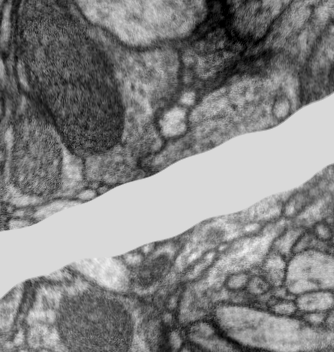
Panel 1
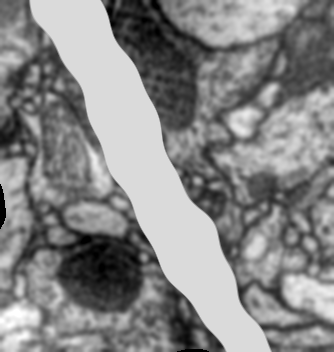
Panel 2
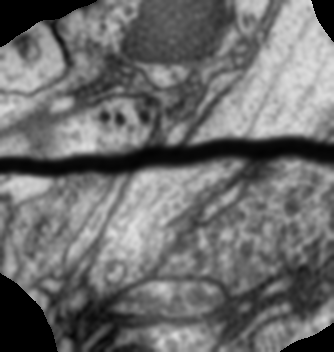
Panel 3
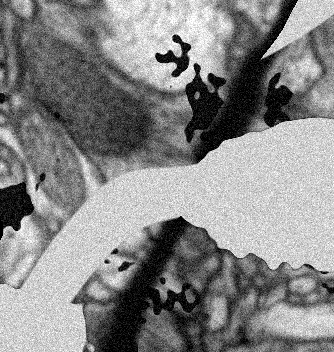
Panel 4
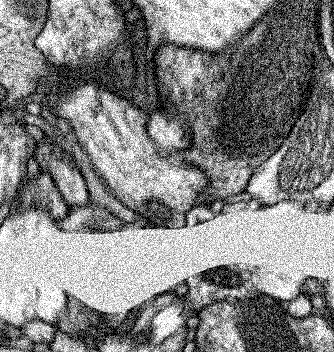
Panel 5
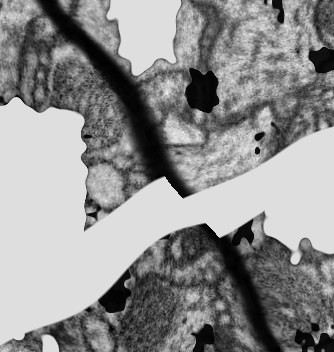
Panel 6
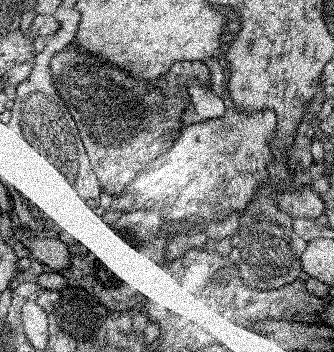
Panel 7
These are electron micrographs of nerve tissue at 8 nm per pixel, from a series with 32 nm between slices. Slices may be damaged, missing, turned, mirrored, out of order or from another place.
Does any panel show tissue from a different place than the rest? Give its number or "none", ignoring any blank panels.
3

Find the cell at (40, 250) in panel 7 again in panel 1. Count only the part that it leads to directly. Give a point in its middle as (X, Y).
(109, 273)

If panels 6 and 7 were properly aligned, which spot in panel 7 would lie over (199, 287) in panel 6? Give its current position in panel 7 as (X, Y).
(130, 314)

